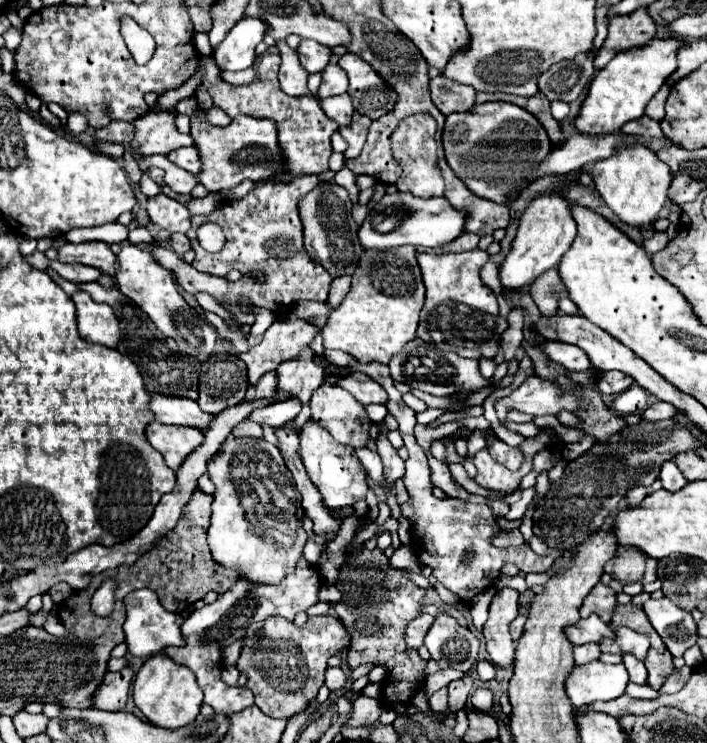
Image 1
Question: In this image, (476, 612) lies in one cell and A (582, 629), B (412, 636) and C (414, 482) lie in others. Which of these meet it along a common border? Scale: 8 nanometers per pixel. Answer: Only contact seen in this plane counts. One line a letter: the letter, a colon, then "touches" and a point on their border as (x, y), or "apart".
A: apart
B: apart
C: touches (479, 592)

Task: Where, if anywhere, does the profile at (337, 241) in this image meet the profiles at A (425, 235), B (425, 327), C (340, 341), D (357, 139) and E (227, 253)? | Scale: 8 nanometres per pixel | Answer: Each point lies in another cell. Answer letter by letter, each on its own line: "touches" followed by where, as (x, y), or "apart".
A: touches (359, 239)
B: apart
C: touches (358, 262)
D: apart
E: touches (303, 235)

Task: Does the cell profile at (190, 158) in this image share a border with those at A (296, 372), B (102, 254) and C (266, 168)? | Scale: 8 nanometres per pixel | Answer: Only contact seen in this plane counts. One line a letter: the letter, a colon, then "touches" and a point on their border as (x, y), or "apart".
A: apart
B: apart
C: touches (199, 156)

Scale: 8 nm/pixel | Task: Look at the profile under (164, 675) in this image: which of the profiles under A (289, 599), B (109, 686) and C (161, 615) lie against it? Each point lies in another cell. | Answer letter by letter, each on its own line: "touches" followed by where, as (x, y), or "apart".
A: touches (188, 669)
B: touches (133, 681)
C: touches (155, 653)

